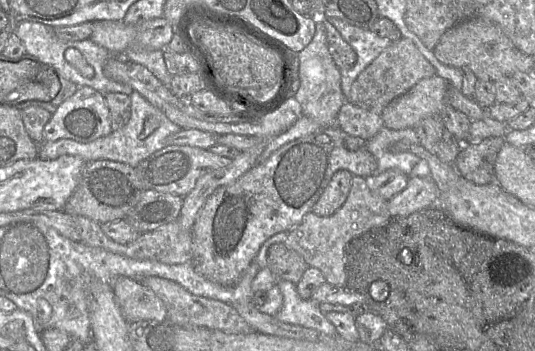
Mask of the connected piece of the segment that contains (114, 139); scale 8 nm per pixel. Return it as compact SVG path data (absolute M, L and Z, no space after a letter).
M133 91L129 96L131 115L125 126L90 143L79 143L71 139L44 141L38 144L38 157L44 160L54 160L63 155L72 155L81 158L85 162L111 160L135 168L140 162L164 148L167 138L179 132L182 128L172 122L159 108L152 105L137 91Z

